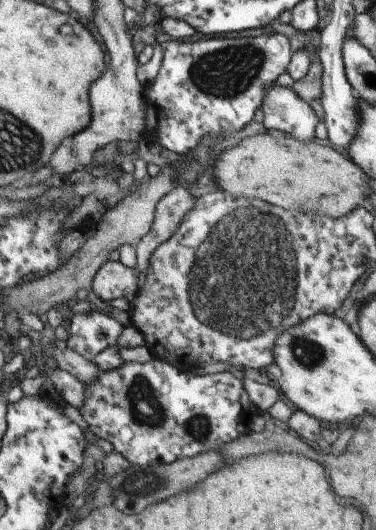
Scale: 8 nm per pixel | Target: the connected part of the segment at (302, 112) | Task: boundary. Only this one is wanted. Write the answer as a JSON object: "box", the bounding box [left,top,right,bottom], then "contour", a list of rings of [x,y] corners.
{"box":[264,84,321,142],"contour":[[[273,84],[266,93],[264,103],[267,129],[285,131],[301,141],[311,142],[321,123],[315,108],[292,87]]]}

